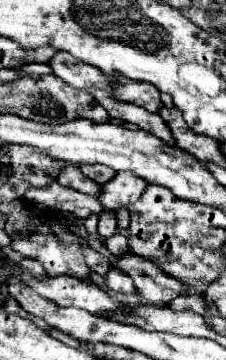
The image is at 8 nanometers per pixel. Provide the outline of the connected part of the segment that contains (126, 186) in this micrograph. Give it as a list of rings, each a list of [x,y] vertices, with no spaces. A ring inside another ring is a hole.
[[[117,173],[109,183],[101,185],[103,193],[99,195],[99,201],[107,207],[107,209],[121,209],[121,207],[129,207],[131,203],[135,203],[145,187],[149,183],[145,179],[139,179],[137,175],[131,173]]]

